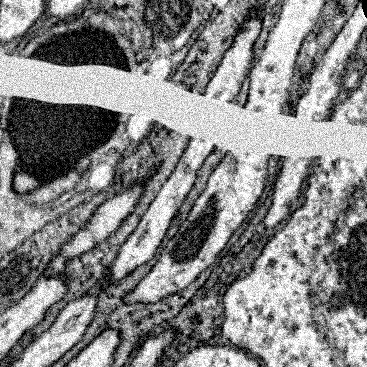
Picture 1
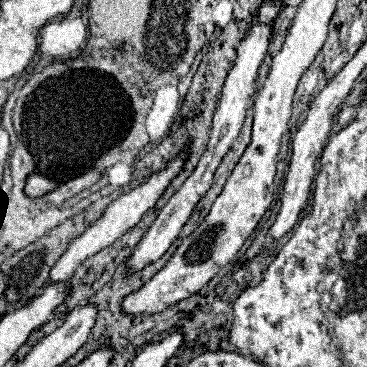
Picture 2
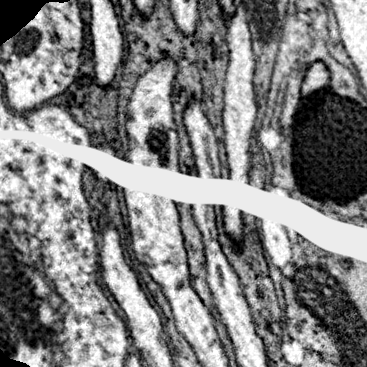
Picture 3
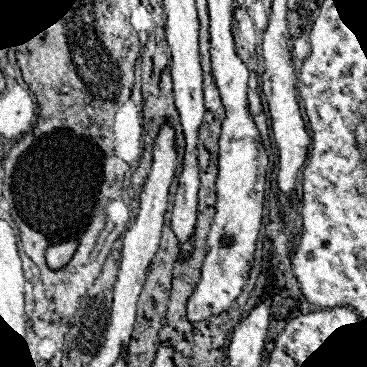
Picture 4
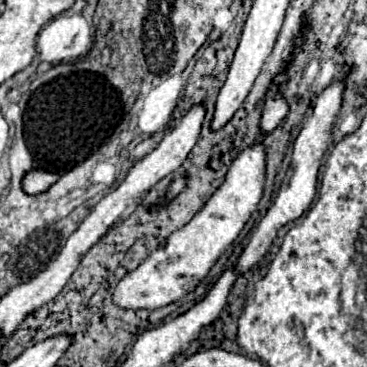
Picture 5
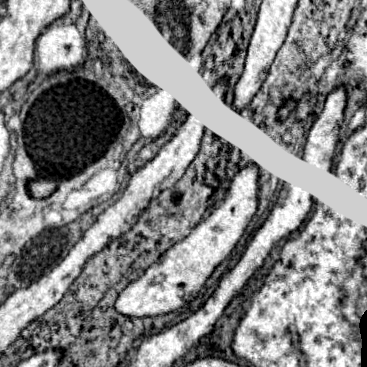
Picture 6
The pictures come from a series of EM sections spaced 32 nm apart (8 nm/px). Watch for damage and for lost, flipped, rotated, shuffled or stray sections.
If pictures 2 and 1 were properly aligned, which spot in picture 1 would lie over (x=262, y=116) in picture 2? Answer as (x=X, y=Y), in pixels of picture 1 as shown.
(x=261, y=83)

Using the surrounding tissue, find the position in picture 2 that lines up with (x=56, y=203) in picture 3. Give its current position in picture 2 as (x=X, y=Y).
(x=291, y=289)

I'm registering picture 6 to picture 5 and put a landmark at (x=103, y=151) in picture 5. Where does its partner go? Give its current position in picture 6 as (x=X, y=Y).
(x=105, y=158)

